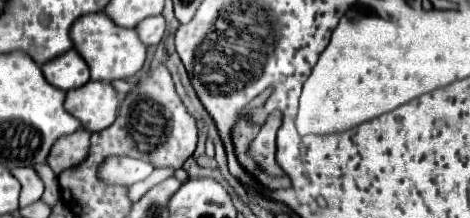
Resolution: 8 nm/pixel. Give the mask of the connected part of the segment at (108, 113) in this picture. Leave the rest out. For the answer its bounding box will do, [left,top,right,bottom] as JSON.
[64,81,120,133]

